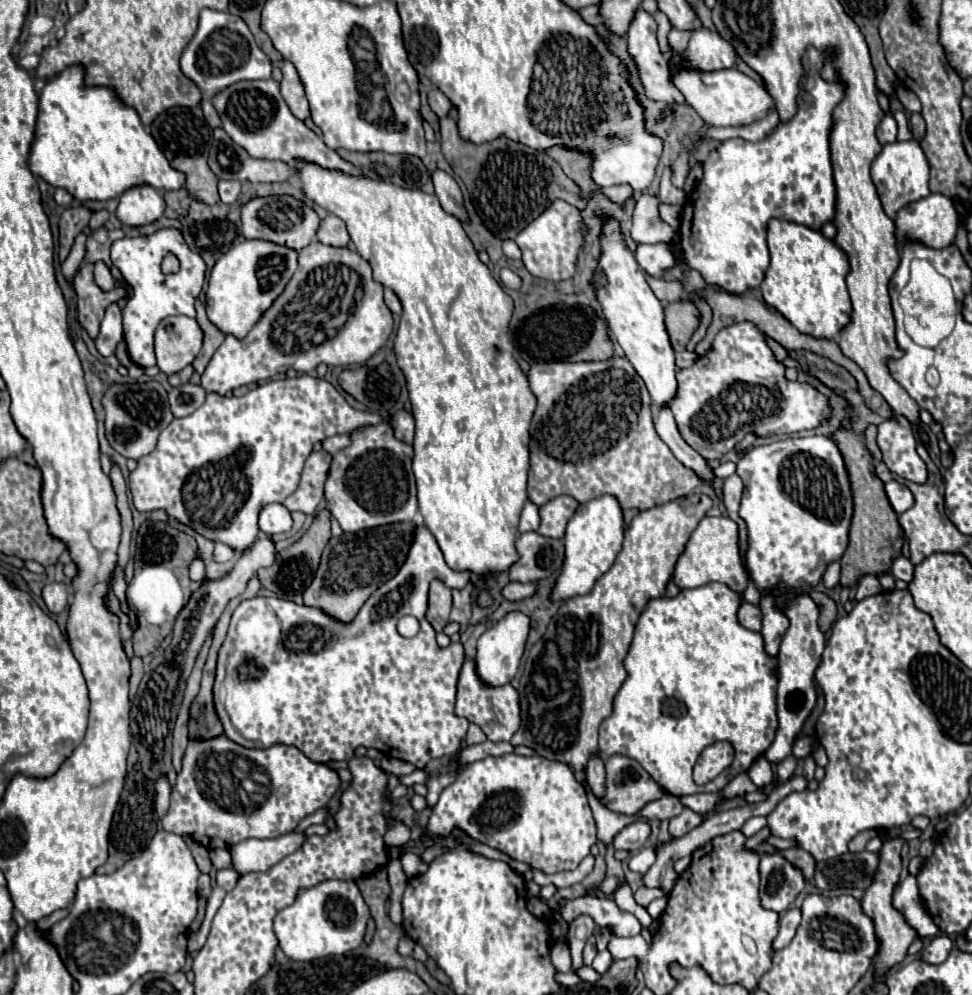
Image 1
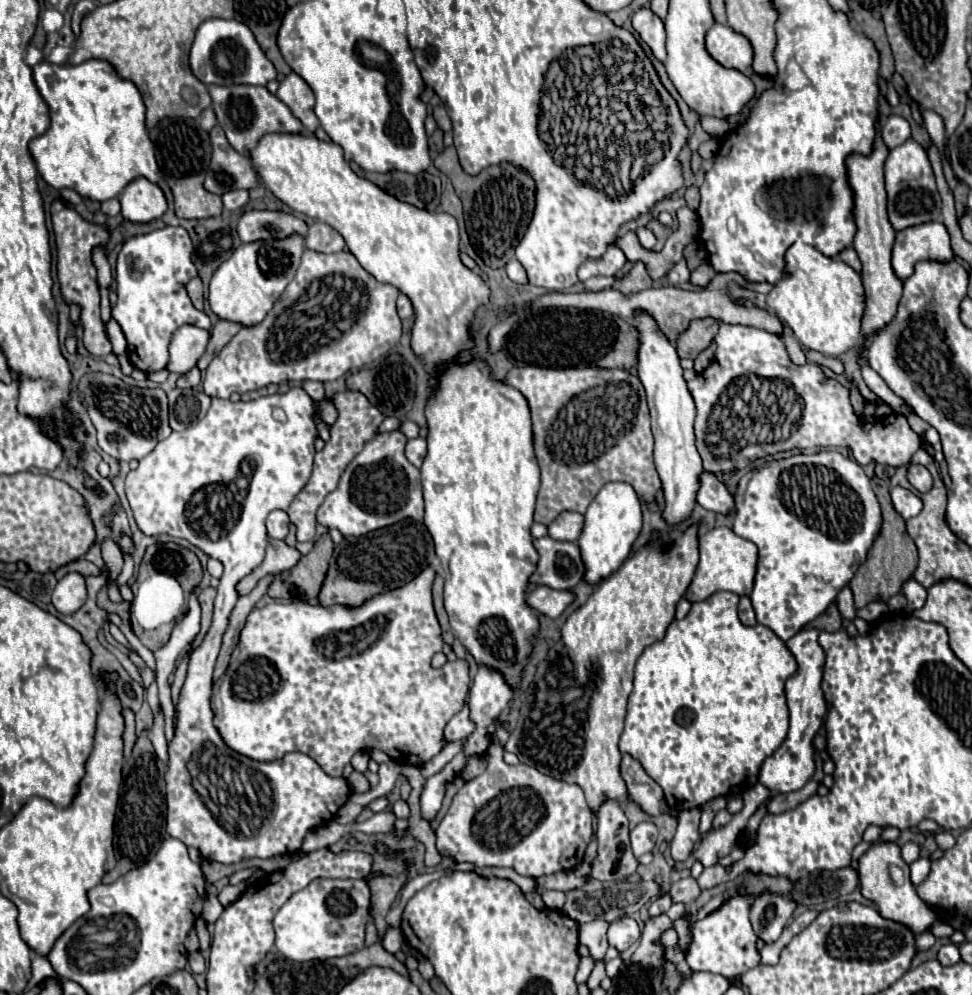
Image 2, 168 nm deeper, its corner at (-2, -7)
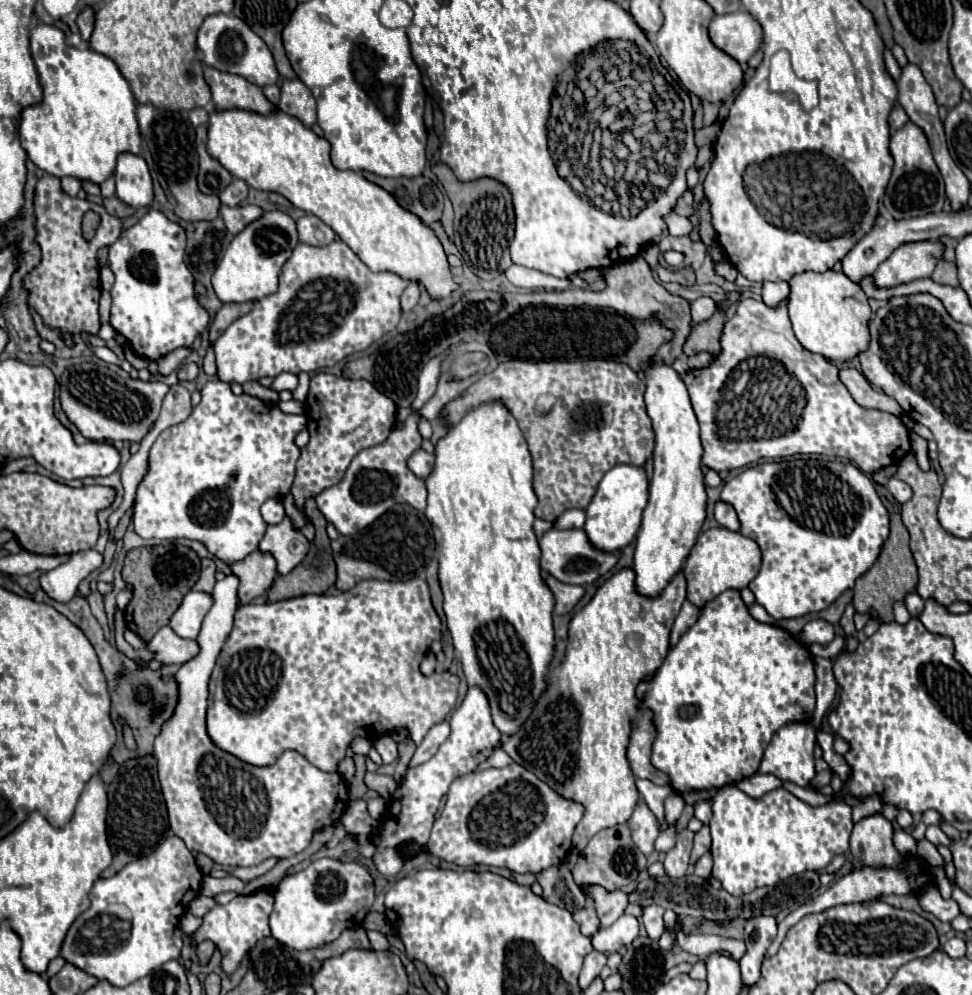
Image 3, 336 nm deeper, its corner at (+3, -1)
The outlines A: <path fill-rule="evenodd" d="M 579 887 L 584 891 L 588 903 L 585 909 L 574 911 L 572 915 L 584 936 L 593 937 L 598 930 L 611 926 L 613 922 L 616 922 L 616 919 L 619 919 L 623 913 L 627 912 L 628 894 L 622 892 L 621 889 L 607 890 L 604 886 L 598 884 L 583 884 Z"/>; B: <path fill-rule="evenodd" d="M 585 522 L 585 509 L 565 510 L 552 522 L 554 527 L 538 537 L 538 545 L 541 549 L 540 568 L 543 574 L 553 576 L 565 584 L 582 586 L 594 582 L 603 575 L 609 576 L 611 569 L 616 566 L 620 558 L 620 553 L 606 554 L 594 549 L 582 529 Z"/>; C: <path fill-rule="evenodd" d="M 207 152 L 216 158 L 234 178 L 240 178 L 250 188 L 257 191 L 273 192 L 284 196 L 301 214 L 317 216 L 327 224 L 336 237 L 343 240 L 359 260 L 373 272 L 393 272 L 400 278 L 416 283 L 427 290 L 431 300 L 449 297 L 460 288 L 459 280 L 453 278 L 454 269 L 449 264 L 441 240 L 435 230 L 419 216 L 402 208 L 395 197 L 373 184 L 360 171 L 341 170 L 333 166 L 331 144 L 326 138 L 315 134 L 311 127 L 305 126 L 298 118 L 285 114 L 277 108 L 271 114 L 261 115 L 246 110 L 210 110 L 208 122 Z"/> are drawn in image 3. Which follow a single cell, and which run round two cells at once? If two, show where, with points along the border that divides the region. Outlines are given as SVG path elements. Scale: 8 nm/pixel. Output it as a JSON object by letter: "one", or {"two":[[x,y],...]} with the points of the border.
{"A":{"two":[[585,893],[593,904],[598,929]]},"B":{"two":[[554,527],[557,529],[581,529]]},"C":"one"}

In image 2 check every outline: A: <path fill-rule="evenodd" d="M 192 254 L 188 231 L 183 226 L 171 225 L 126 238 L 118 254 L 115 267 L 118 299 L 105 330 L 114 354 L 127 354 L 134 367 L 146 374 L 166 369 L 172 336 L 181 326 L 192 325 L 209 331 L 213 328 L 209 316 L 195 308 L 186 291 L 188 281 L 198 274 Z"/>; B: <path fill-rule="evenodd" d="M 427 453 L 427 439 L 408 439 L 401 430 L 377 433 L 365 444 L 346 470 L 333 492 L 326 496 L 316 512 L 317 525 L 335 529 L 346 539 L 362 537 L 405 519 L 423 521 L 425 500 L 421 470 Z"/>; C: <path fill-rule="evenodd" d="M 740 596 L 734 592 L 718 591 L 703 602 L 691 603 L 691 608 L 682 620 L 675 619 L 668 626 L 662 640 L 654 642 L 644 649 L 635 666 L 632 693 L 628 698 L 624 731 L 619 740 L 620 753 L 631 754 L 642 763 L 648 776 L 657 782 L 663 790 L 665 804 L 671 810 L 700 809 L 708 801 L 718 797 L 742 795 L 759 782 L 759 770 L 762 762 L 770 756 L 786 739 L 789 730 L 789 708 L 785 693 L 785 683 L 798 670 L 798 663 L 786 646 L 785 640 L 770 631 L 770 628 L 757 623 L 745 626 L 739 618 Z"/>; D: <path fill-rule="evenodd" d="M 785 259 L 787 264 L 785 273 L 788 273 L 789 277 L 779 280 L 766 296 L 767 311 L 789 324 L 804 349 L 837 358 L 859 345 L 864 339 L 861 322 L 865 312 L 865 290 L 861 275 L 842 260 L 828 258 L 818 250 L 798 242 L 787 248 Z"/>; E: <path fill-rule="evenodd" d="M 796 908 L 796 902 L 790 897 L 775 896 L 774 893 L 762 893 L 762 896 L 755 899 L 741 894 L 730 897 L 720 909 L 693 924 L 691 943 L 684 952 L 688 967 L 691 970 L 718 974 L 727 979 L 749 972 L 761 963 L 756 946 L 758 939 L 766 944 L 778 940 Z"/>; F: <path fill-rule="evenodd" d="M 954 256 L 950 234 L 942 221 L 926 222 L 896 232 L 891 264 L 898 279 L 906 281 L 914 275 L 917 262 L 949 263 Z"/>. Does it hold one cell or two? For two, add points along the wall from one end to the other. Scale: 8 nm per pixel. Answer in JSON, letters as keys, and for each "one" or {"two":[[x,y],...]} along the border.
{"A":{"two":[[111,319],[119,326],[125,338],[127,353]]},"B":{"two":[[409,439],[404,446],[404,454],[418,469]]},"C":"one","D":"one","E":{"two":[[754,899],[749,907],[749,922],[754,933],[759,938]]},"F":"one"}

